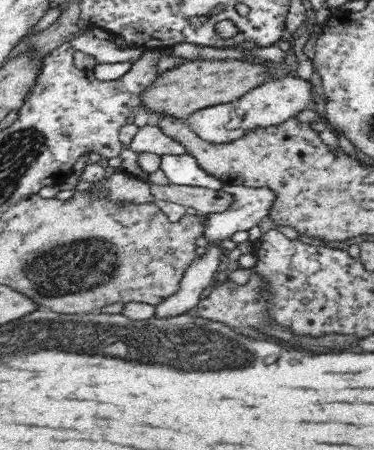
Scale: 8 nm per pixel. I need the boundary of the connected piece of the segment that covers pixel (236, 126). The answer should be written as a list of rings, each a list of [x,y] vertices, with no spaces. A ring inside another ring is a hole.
[[[286,76],[259,84],[245,95],[226,101],[224,104],[201,108],[191,114],[186,119],[186,123],[190,130],[202,140],[209,143],[229,143],[244,136],[248,131],[277,125],[296,116],[314,95],[309,80]]]

